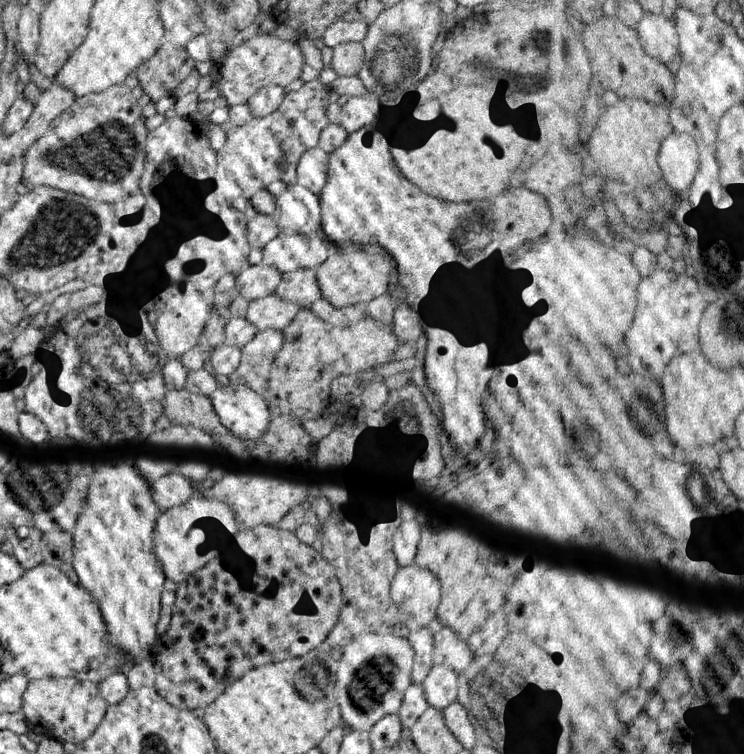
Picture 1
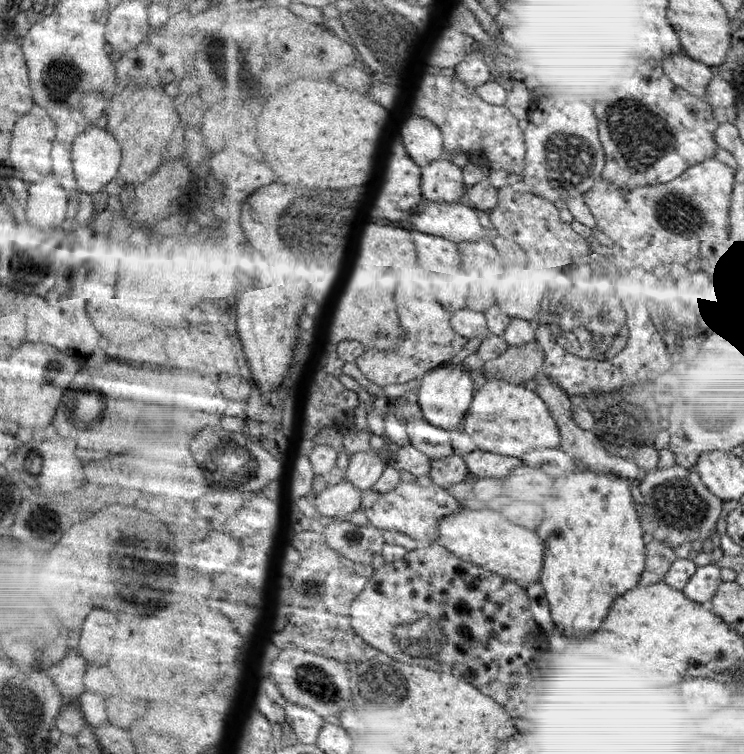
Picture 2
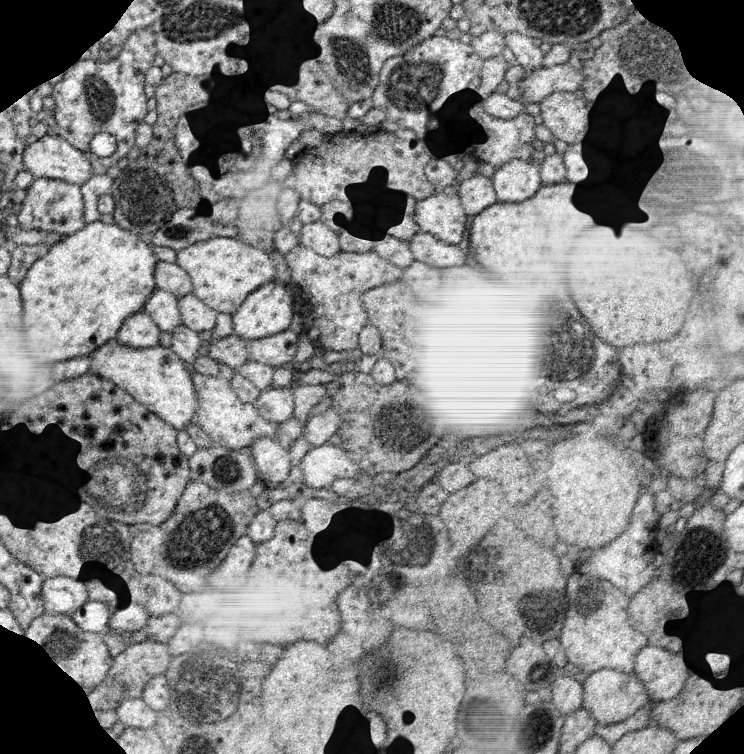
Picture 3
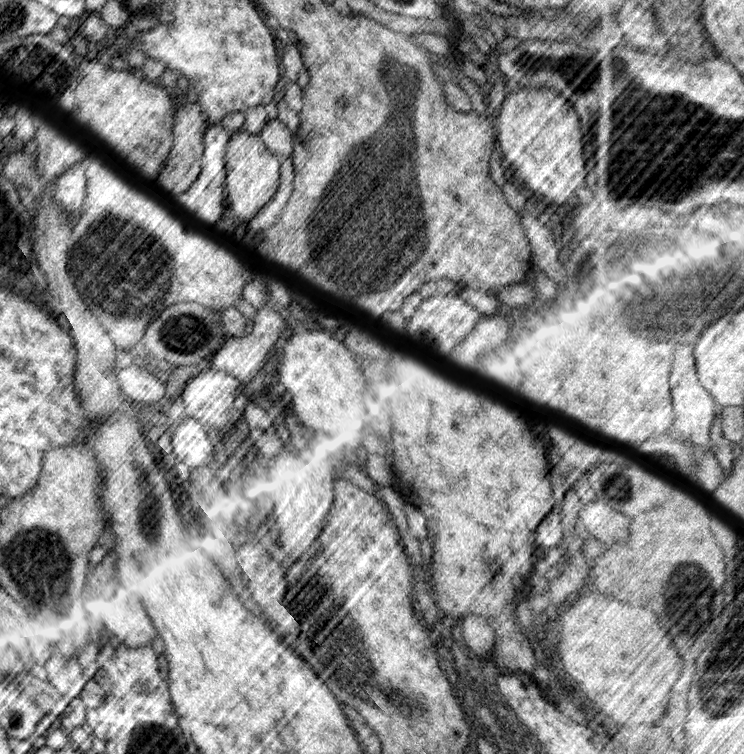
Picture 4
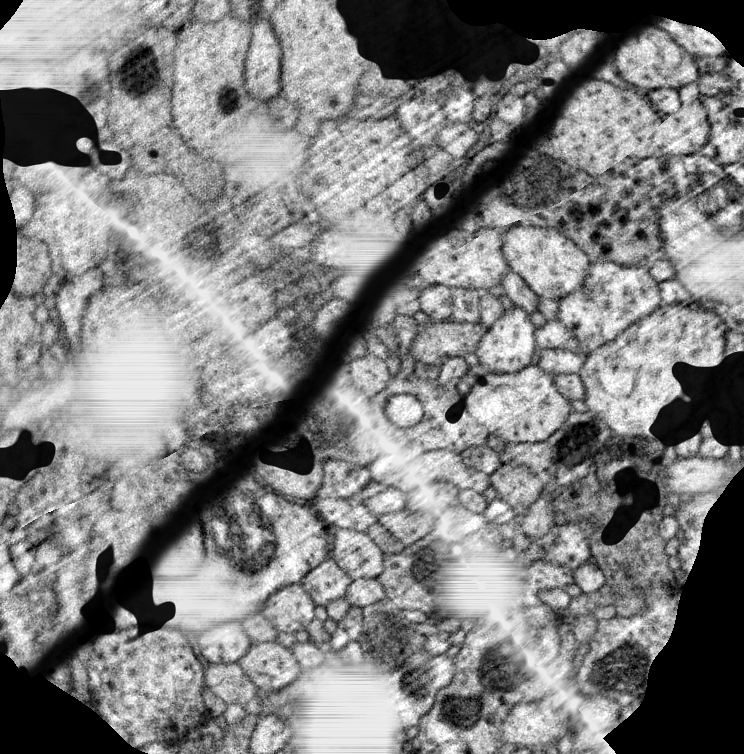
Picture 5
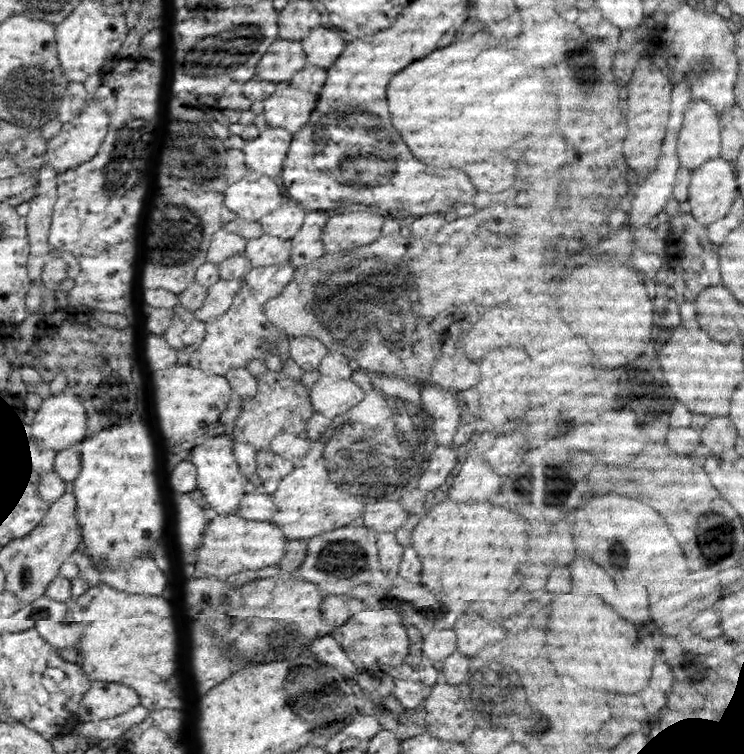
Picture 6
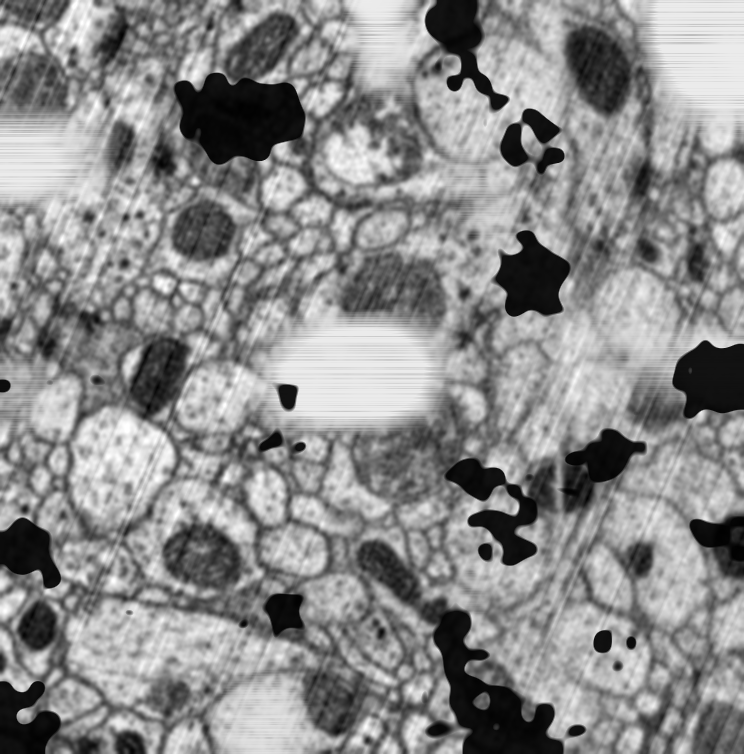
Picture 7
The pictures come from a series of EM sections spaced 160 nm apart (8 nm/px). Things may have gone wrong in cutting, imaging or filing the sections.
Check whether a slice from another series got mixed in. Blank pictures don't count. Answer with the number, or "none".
4

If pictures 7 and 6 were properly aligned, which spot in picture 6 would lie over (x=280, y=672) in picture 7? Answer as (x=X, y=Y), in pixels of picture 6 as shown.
(x=266, y=672)

